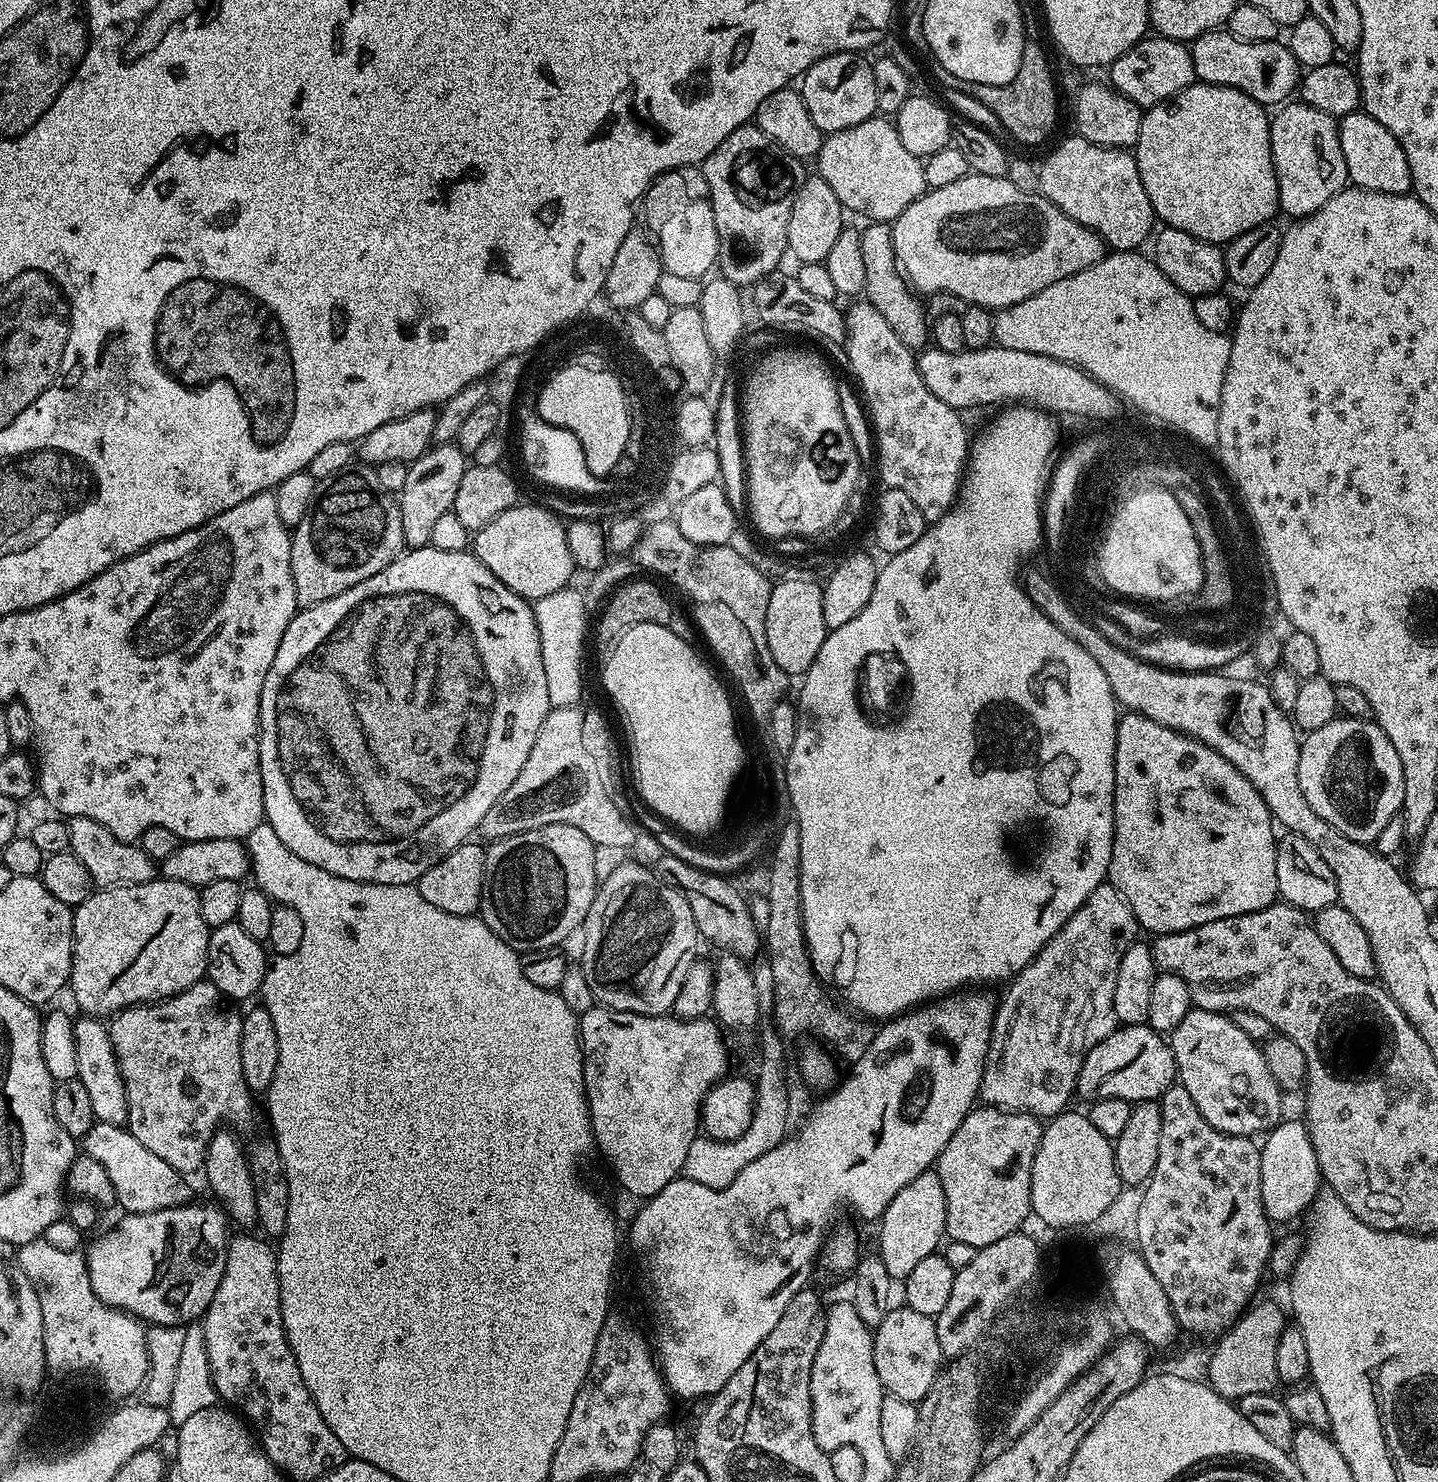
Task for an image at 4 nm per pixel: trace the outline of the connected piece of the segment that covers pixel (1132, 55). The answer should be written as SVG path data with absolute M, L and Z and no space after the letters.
M1149 34L1130 46L1130 50L1122 54L1122 58L1111 64L1110 72L1112 87L1130 98L1130 102L1134 102L1141 110L1166 102L1191 84L1197 83L1191 47L1185 41L1171 40L1159 34Z

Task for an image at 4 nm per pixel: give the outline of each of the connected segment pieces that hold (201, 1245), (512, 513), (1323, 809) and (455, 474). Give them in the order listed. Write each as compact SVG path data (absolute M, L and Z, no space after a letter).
M189 1202L157 1212L121 1215L116 1228L102 1233L86 1249L90 1286L94 1294L102 1303L128 1312L148 1326L187 1326L199 1321L214 1298L214 1290L218 1290L218 1282L222 1282L230 1239L228 1213L223 1207L212 1204Z
M520 502L479 528L474 536L474 555L494 578L525 600L535 602L573 583L574 565L564 526L565 521L548 507Z
M1337 718L1326 722L1318 730L1303 737L1298 758L1298 782L1310 810L1318 814L1330 826L1334 826L1346 838L1359 844L1375 845L1378 834L1382 834L1386 822L1400 812L1402 806L1402 762L1398 762L1398 750L1390 746L1390 738L1372 720L1349 720Z
M454 442L437 443L412 461L404 488L398 494L402 510L402 534L409 549L425 547L438 517L452 511L454 494L458 494L465 467L466 454Z

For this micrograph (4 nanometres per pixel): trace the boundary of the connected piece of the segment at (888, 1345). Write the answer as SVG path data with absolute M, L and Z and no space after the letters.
M907 1306L893 1307L874 1330L874 1370L885 1393L918 1405L928 1393L936 1377L941 1375L942 1355L939 1348L935 1319Z

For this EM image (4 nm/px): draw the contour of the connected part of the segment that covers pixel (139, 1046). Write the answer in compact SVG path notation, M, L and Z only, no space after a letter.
M201 982L166 1000L124 1008L110 1020L108 1033L126 1086L126 1127L146 1150L158 1154L166 1166L181 1174L203 1169L208 1143L215 1132L221 1131L224 1116L244 1120L252 1112L254 1093L242 1078L242 1016L231 1007L235 1008L213 984Z

